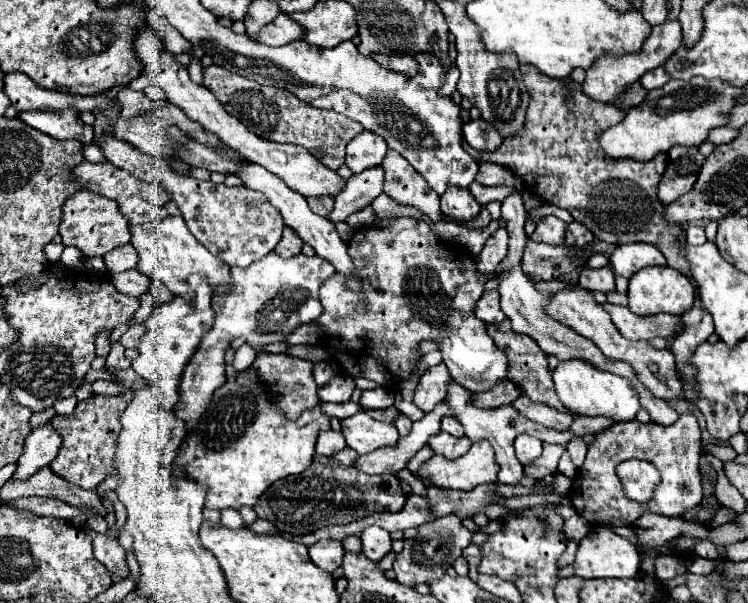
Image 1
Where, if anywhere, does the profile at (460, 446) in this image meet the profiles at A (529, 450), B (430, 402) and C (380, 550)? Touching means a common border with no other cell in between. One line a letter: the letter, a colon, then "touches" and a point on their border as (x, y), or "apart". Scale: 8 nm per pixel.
A: apart
B: apart
C: apart

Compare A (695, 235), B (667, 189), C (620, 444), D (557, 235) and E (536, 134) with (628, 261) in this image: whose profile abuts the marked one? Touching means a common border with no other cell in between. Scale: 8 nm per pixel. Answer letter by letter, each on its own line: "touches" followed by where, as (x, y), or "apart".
A: apart
B: apart
C: apart
D: apart
E: touches (651, 244)

